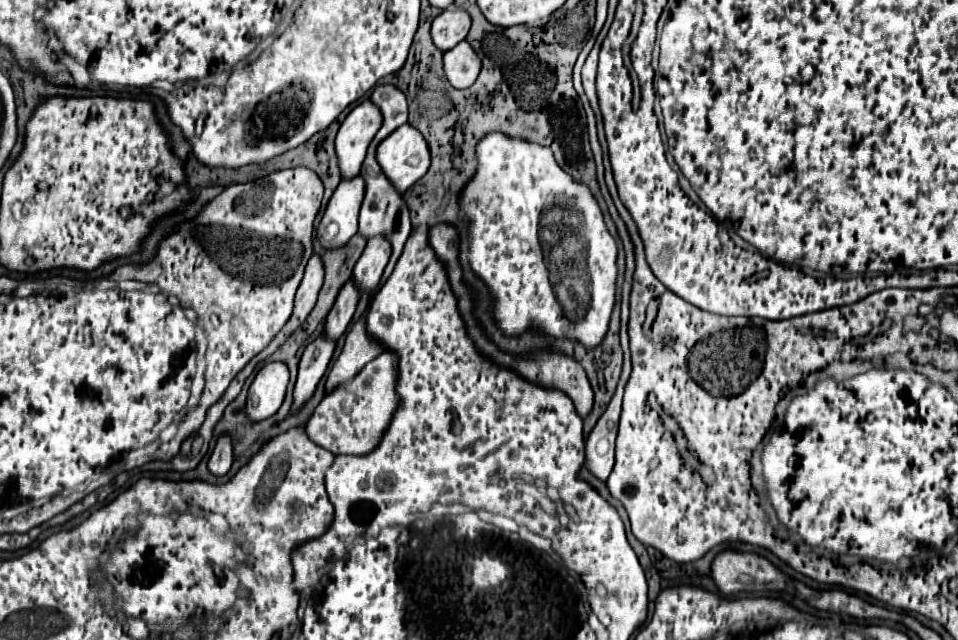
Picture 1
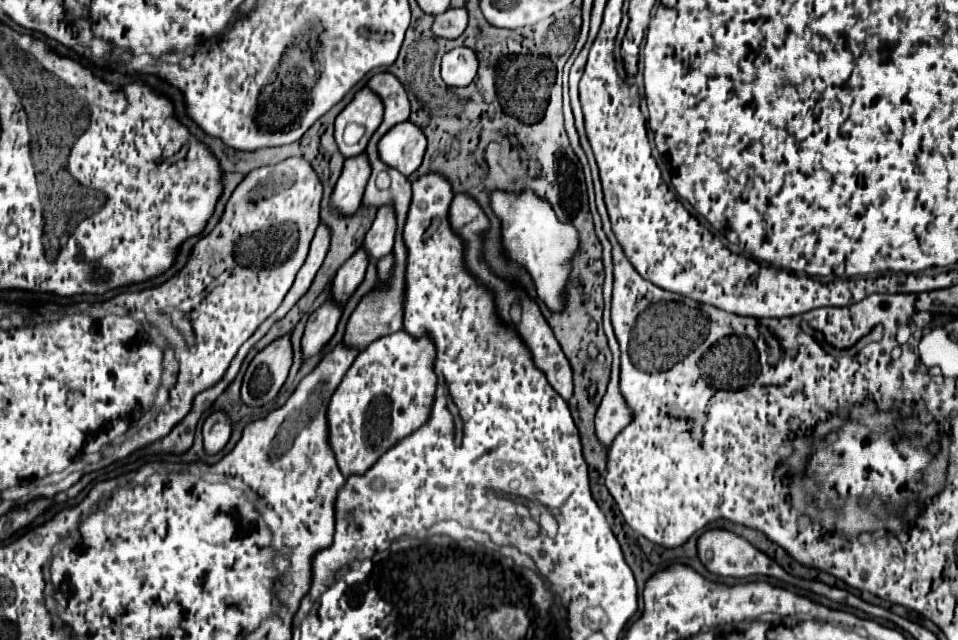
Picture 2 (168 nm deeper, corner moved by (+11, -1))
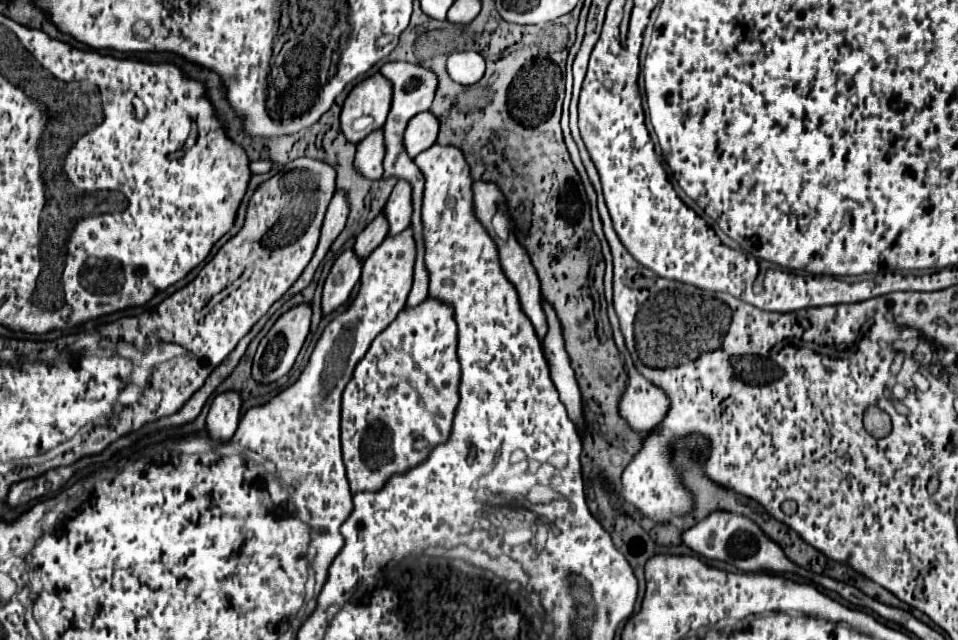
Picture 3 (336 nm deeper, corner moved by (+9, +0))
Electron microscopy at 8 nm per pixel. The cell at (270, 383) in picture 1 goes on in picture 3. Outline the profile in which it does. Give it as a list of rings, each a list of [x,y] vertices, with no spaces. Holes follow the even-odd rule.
[[[301,304],[297,308],[291,308],[289,312],[285,312],[273,324],[273,328],[259,342],[259,348],[257,348],[255,358],[253,358],[251,376],[253,376],[253,380],[257,384],[273,384],[293,368],[295,358],[299,356],[301,346],[303,346],[303,342],[305,342],[305,338],[309,334],[309,324],[311,324],[311,306],[305,306],[305,304]]]

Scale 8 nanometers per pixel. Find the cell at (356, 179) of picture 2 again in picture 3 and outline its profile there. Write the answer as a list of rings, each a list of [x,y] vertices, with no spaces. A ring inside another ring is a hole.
[[[371,132],[363,142],[357,144],[355,170],[369,178],[379,180],[383,176],[383,132]]]

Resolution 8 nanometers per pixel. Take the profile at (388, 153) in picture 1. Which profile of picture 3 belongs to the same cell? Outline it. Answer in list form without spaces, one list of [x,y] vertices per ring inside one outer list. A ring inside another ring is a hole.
[[[431,112],[413,116],[413,120],[409,120],[403,132],[403,146],[407,150],[407,156],[413,160],[417,154],[431,148],[435,144],[437,132],[439,132],[439,122]]]

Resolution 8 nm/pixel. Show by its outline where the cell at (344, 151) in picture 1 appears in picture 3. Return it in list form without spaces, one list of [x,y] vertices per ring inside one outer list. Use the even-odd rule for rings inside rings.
[[[373,74],[359,82],[349,92],[341,110],[341,130],[345,138],[353,144],[359,144],[367,134],[379,130],[385,124],[389,108],[391,108],[389,80],[385,80],[381,74]],[[353,120],[355,122],[351,130]]]

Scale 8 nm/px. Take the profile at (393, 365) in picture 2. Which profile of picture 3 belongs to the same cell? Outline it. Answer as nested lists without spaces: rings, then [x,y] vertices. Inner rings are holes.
[[[425,300],[415,308],[405,308],[395,324],[381,332],[355,366],[353,378],[343,390],[341,402],[341,446],[343,462],[347,468],[347,480],[351,492],[375,490],[383,486],[387,476],[395,472],[405,472],[411,464],[419,464],[433,444],[447,440],[453,424],[453,414],[459,404],[459,368],[455,360],[455,320],[451,308],[445,304],[435,304],[435,300]],[[391,342],[391,348],[383,344]]]

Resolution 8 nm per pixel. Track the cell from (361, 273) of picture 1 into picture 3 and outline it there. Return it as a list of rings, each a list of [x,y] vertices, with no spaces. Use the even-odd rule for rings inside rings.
[[[399,180],[397,186],[393,188],[383,214],[389,222],[387,236],[401,234],[407,228],[407,224],[411,222],[411,186],[405,180]]]

